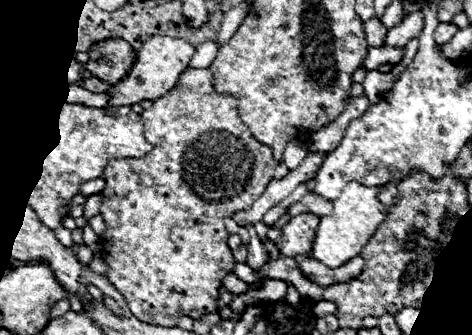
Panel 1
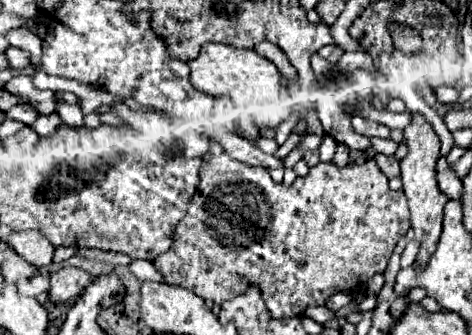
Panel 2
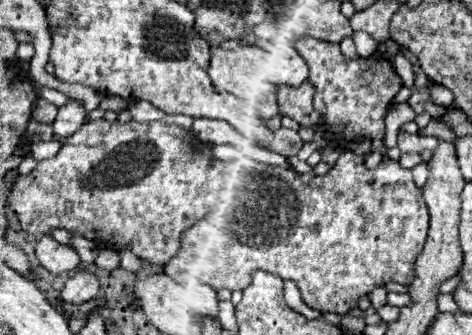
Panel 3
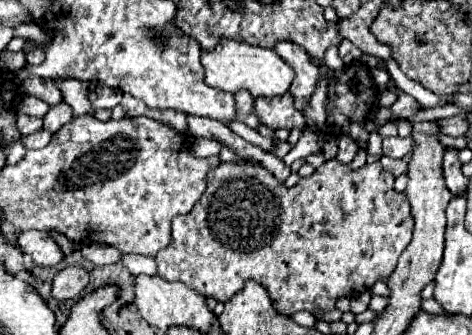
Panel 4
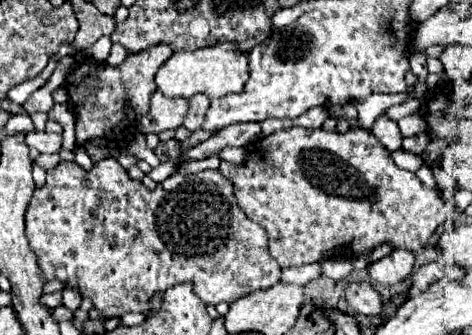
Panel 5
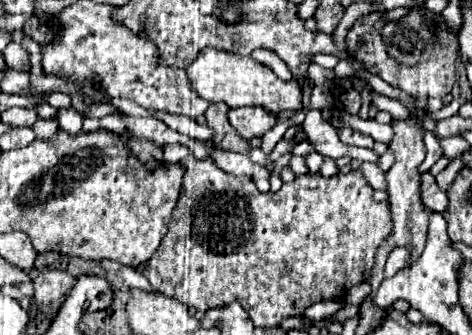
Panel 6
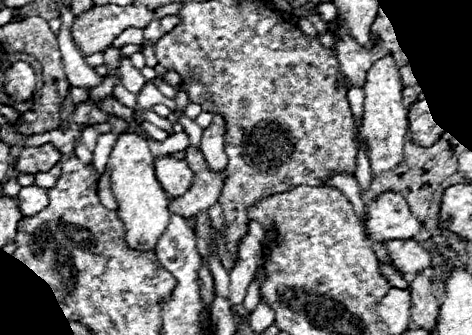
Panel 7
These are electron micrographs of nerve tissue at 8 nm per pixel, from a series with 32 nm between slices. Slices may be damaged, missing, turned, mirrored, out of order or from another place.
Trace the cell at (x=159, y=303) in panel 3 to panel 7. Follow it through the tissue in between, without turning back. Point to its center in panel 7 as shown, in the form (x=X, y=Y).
(x=382, y=131)

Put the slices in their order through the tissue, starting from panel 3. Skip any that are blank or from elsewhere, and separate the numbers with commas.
3, 5, 4, 1, 2, 6, 7

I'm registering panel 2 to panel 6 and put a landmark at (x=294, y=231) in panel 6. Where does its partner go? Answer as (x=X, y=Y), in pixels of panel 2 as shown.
(x=309, y=223)

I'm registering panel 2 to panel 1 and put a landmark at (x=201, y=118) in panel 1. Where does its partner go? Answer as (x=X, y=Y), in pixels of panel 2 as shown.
(x=200, y=247)

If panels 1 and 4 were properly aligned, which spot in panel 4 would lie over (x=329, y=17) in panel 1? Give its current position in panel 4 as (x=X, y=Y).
(x=62, y=166)

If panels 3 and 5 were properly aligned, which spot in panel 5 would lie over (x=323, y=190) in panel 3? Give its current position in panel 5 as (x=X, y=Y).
(x=132, y=196)

